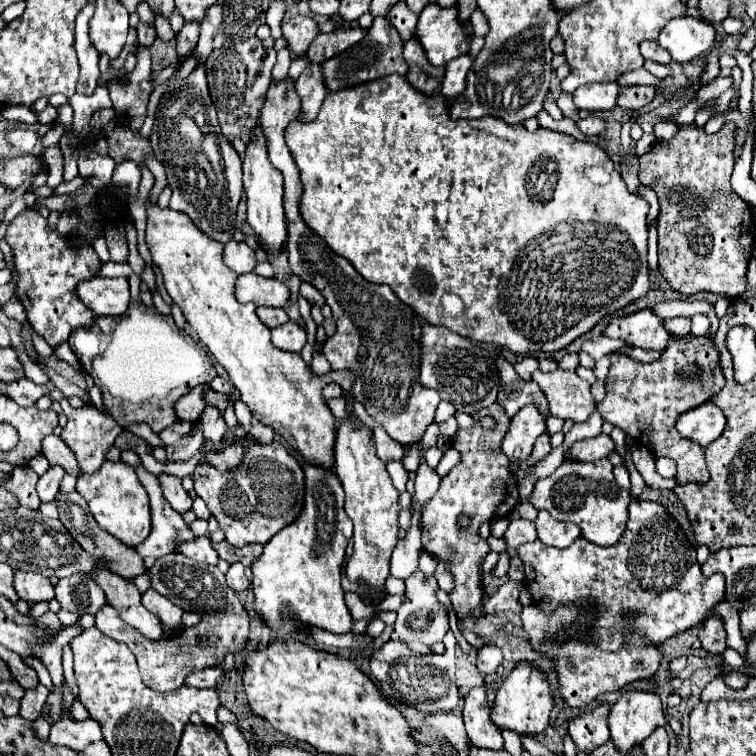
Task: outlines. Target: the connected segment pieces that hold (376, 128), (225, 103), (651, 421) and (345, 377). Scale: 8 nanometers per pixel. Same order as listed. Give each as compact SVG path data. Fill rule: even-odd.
M397 75L327 95L317 119L313 123L293 121L285 131L285 139L301 171L301 183L305 189L301 197L301 215L305 217L305 223L319 233L337 255L349 259L349 263L353 263L353 267L367 281L389 285L405 305L415 309L415 313L431 325L445 325L447 329L453 329L461 337L473 341L491 341L517 355L555 353L565 349L583 333L591 331L605 315L623 309L649 291L645 223L649 203L625 187L621 173L599 145L575 141L569 135L541 127L535 133L529 133L523 125L511 127L493 117L453 121L449 113L445 113L445 99L441 95L421 97L421 93L409 89L405 77ZM443 293L455 293L461 297L465 305L465 313L461 317L449 317L443 313Z
M257 37L247 41L229 41L221 49L215 49L207 59L207 83L209 95L213 97L213 105L217 109L217 119L221 133L227 141L241 137L249 141L251 129L257 125L257 117L261 113L265 93L269 89L269 73L275 65L275 51L265 49Z
M693 335L687 337L687 339L673 337L669 347L653 363L639 363L618 352L609 353L609 359L611 359L611 369L609 369L609 377L605 381L605 393L607 395L605 395L603 403L599 403L599 407L597 407L601 417L605 421L611 421L615 427L623 429L637 445L645 445L655 457L673 459L677 463L675 479L677 479L679 485L707 483L709 471L707 471L707 465L705 465L703 449L699 445L693 445L691 441L685 441L677 433L675 421L681 413L709 401L725 385L725 377L721 375L721 369L719 369L719 353L717 353L713 341L707 339L707 337L693 337Z
M147 207L147 245L151 251L153 261L159 265L163 273L163 285L167 293L171 295L173 303L177 303L189 321L189 325L197 331L201 343L211 351L211 355L225 367L233 387L237 389L237 397L249 407L251 415L259 419L263 425L271 427L275 433L279 433L299 455L305 463L317 465L325 471L333 471L333 449L335 449L335 433L337 433L337 423L331 413L331 409L325 403L325 397L321 389L330 382L337 382L344 394L348 396L348 403L353 403L354 399L349 395L353 386L354 375L351 371L331 371L318 375L313 373L305 361L301 359L299 353L287 353L277 349L271 343L271 331L265 327L259 317L255 315L255 305L241 305L233 297L233 285L237 275L223 263L221 249L223 245L213 241L211 237L205 237L183 213L177 213L173 209L161 209L161 207Z

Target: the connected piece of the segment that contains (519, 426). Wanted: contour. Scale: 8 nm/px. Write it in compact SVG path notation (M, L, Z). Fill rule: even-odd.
M535 405L523 407L509 425L509 433L501 441L501 451L509 461L523 463L533 451L535 439L545 433L545 419Z

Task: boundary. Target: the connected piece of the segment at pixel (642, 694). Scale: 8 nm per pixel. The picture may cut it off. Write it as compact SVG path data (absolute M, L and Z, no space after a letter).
M621 691L619 701L609 713L611 741L621 753L629 753L657 727L667 723L661 699L651 691Z

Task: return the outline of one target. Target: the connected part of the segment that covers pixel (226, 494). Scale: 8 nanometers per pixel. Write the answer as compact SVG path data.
M277 443L251 445L237 473L217 471L207 463L199 463L193 479L195 493L207 503L233 547L247 543L265 545L275 533L293 523L305 505L305 475L301 463Z

